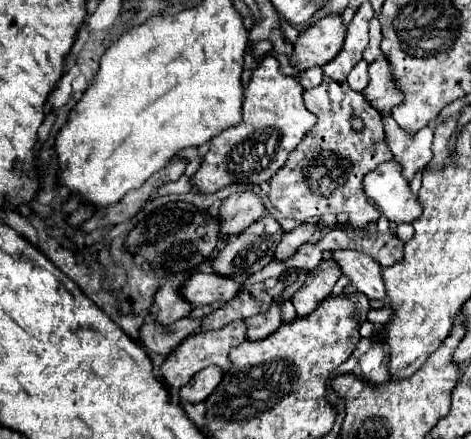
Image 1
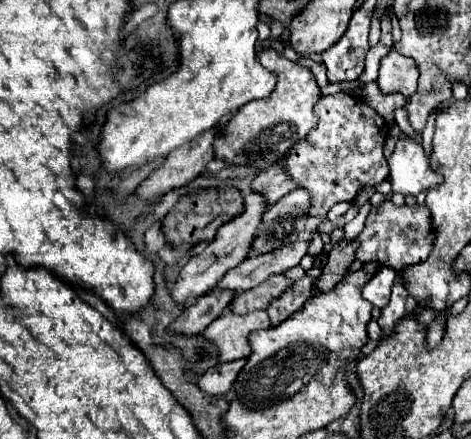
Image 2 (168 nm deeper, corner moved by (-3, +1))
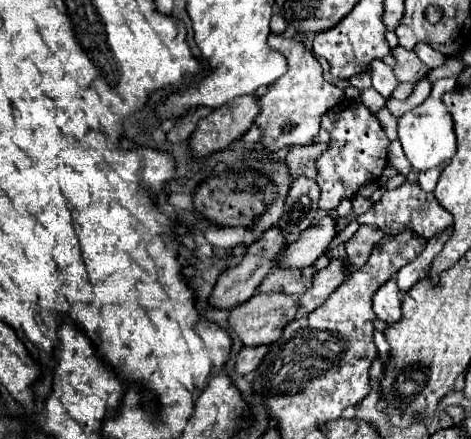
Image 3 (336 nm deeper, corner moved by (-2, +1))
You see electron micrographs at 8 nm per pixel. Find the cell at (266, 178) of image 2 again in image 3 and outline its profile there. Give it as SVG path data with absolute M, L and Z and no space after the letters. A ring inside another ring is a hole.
M311 143L311 145L305 145L305 147L291 147L285 163L289 165L289 171L293 177L297 175L309 175L315 179L317 175L317 157L321 153L325 153L329 149L327 143Z

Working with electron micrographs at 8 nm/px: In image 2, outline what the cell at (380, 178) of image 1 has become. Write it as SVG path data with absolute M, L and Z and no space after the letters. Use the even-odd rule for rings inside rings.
M404 139L396 143L394 153L388 157L390 165L390 183L392 193L402 193L404 197L416 197L422 191L428 191L442 183L442 177L430 169L430 161L424 157L422 145Z

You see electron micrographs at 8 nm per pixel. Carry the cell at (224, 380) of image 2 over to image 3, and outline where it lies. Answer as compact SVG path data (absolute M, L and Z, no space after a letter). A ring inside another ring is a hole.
M259 345L259 347L243 347L237 355L237 363L235 363L235 369L239 375L247 375L251 373L253 369L259 367L259 363L263 361L263 357L267 355L267 347Z

